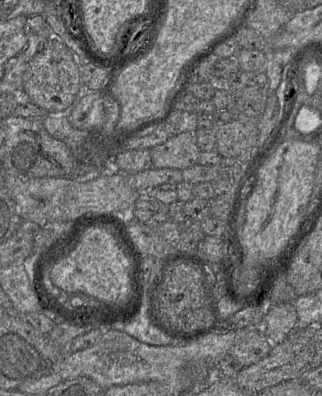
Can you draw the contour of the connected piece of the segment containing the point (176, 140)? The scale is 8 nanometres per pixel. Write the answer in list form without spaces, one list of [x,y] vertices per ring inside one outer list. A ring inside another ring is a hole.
[[[183,132],[150,149],[153,168],[185,170],[198,164],[199,153],[194,132]]]

